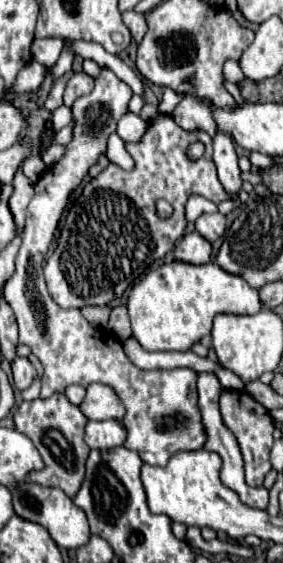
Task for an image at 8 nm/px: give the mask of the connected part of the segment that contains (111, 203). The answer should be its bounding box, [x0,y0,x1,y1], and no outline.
[45,114,231,308]

